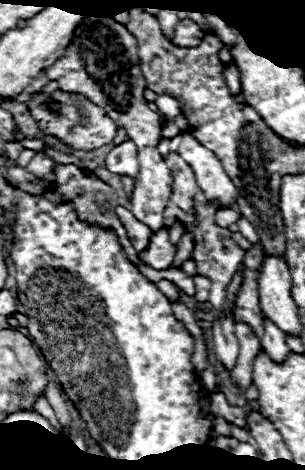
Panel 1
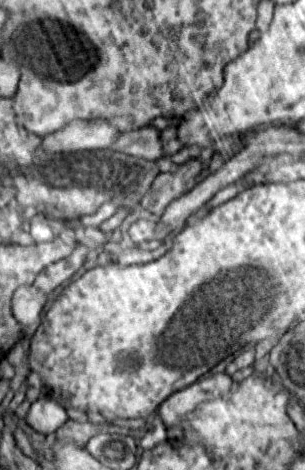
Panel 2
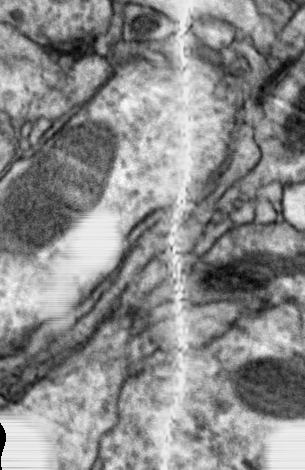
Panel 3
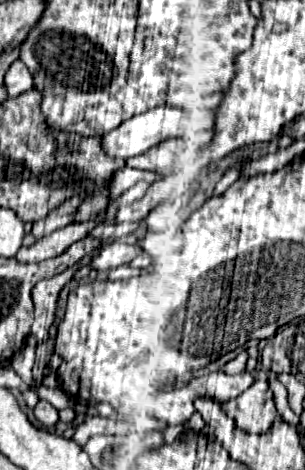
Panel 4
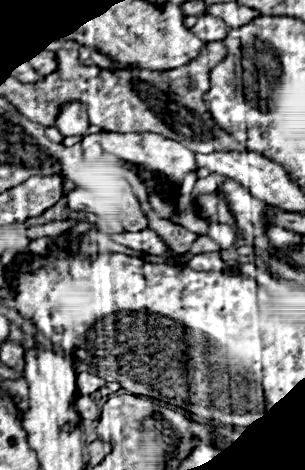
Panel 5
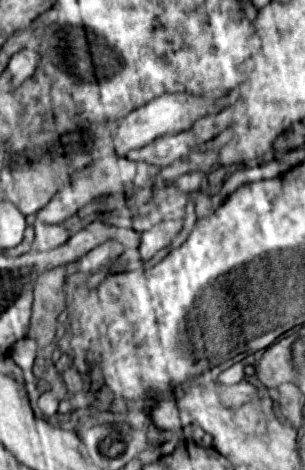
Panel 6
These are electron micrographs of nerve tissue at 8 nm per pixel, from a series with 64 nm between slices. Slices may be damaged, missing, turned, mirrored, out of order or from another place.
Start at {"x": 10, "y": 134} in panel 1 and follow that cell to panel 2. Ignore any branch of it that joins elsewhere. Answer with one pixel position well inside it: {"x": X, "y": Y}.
{"x": 47, "y": 417}

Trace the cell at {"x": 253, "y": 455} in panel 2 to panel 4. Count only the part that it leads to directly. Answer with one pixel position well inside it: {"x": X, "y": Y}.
{"x": 256, "y": 411}

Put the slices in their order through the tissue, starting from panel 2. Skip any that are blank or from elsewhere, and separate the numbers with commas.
2, 3, 4, 6, 5, 1

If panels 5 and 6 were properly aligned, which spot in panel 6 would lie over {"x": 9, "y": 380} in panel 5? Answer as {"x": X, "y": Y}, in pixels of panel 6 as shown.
{"x": 180, "y": 437}

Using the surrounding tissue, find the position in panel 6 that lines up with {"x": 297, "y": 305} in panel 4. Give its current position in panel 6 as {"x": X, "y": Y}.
{"x": 296, "y": 313}

